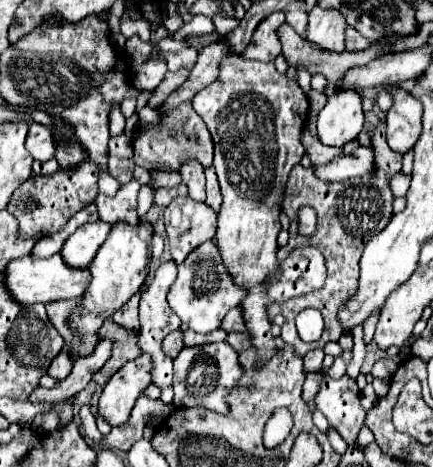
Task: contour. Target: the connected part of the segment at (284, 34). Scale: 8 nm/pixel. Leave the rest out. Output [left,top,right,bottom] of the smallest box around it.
[279,23,399,85]

